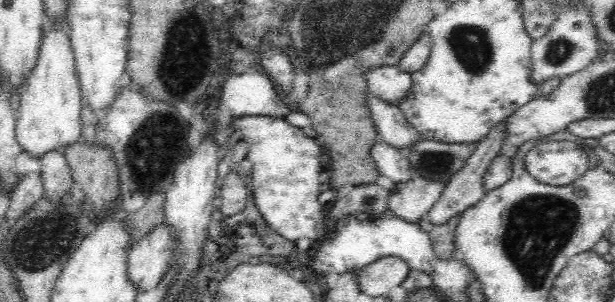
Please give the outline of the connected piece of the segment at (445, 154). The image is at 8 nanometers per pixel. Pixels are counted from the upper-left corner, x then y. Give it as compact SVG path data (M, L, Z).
M421 137L406 148L406 153L413 174L447 185L475 150L477 142L447 144Z

